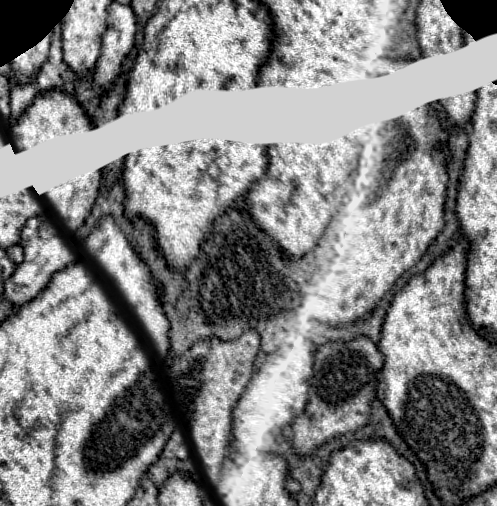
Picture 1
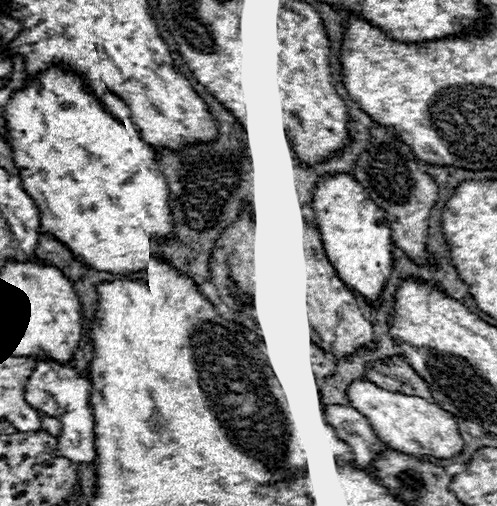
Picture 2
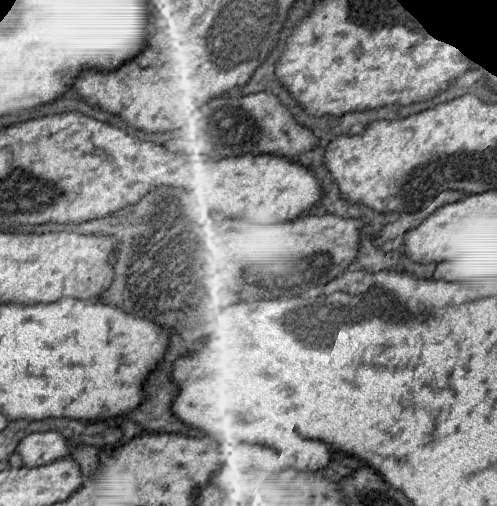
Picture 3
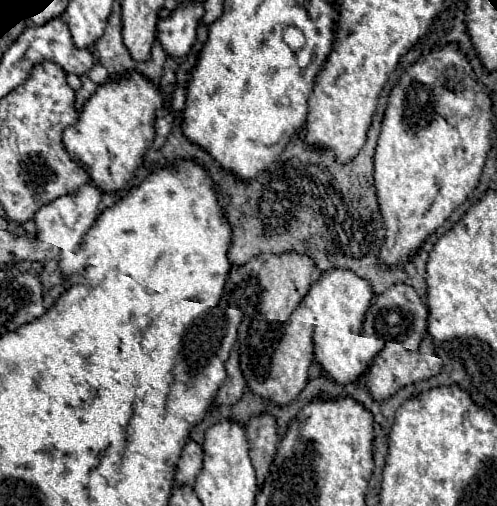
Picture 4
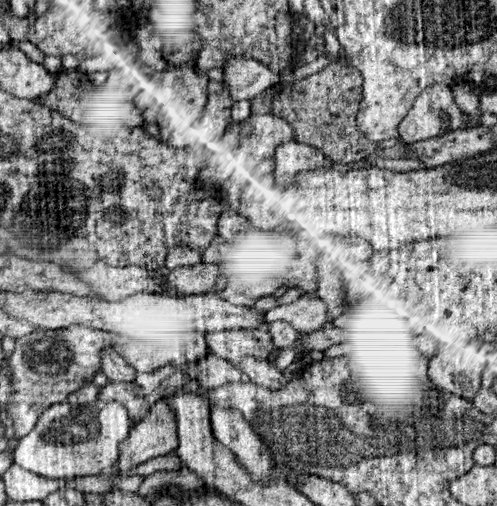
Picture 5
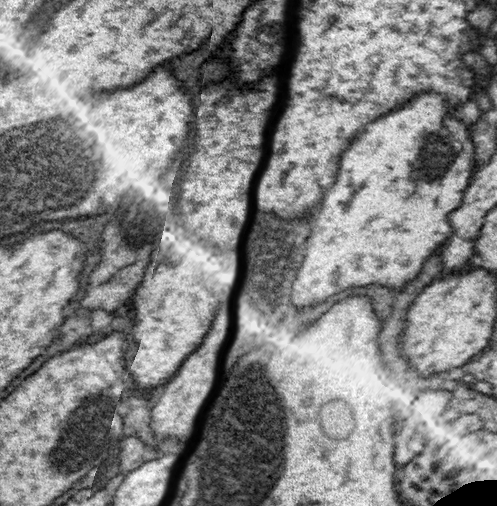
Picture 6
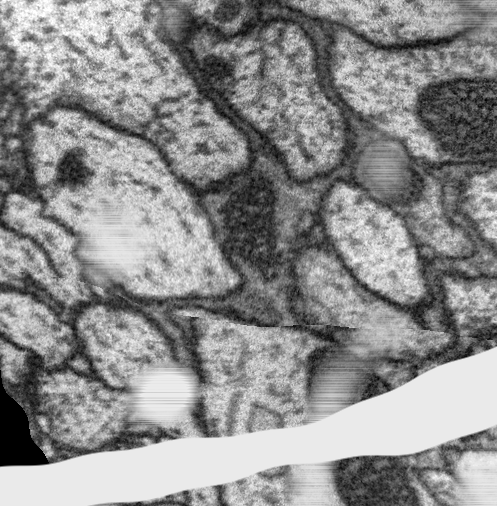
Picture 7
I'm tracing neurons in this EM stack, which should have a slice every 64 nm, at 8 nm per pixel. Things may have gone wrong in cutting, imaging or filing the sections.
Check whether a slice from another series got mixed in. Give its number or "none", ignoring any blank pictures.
5

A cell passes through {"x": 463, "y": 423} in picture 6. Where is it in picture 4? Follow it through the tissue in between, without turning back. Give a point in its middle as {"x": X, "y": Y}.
{"x": 25, "y": 166}

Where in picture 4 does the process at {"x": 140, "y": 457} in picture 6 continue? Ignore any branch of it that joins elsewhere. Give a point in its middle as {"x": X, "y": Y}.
{"x": 260, "y": 431}

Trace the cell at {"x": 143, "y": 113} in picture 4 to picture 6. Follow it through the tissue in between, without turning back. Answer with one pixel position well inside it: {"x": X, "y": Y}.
{"x": 450, "y": 320}

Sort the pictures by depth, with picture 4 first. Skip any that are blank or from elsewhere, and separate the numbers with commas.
4, 3, 1, 2, 7, 6

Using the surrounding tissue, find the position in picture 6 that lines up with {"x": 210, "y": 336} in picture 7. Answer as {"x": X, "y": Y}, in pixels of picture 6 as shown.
{"x": 371, "y": 313}

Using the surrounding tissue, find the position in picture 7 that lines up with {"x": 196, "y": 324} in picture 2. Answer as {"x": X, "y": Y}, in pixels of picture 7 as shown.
{"x": 305, "y": 352}

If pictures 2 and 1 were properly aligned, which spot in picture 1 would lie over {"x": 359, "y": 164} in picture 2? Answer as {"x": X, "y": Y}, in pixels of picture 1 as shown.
{"x": 326, "y": 356}

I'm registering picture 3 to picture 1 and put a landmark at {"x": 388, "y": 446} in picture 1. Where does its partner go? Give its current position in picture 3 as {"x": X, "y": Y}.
{"x": 293, "y": 64}

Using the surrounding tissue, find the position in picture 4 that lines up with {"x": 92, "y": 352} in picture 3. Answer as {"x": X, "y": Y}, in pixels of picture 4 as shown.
{"x": 246, "y": 123}

